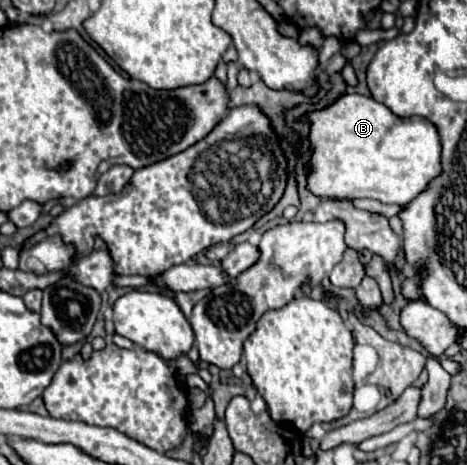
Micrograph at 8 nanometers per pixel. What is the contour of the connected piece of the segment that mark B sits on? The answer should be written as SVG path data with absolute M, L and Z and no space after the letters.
M342 94L334 104L306 114L310 124L310 172L308 190L318 198L354 200L372 198L384 204L406 204L416 198L426 184L440 174L440 138L436 128L420 116L398 118L388 106L362 94Z

